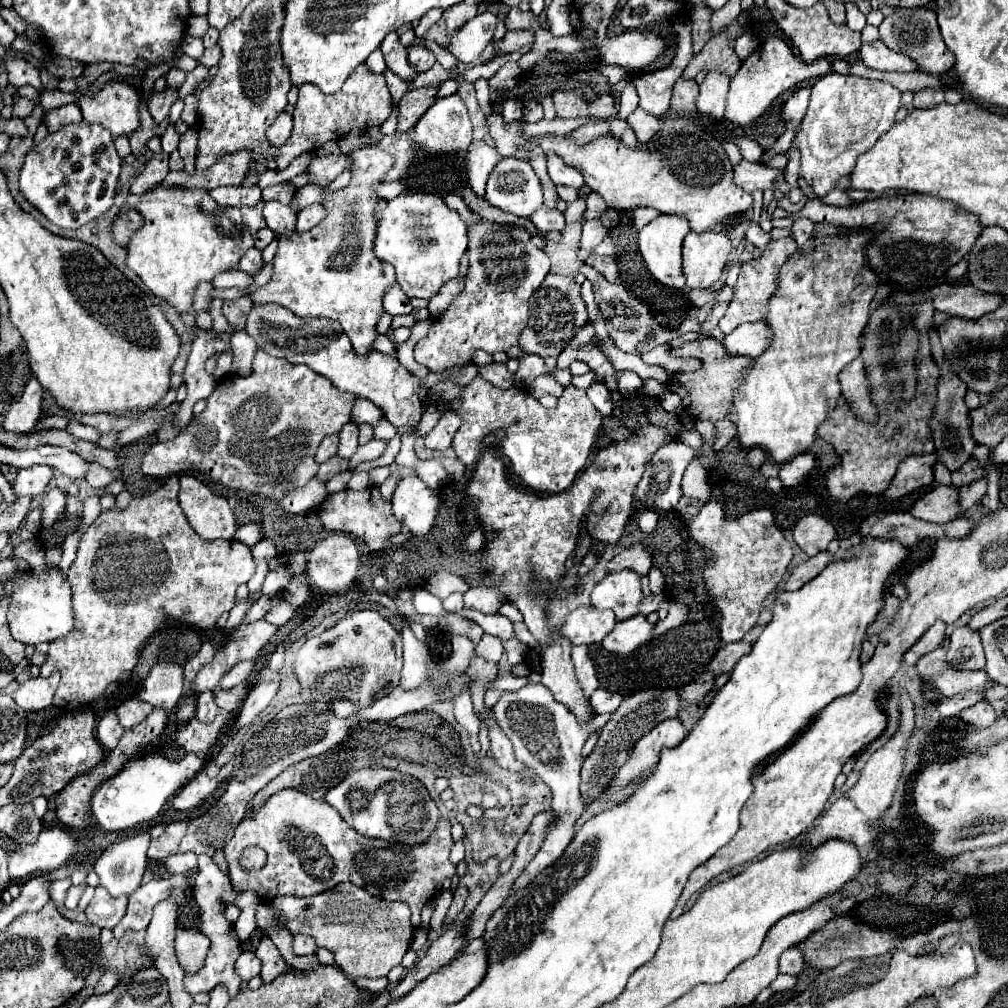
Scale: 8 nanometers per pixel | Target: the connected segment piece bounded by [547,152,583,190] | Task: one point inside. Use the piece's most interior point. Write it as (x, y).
(562, 175)

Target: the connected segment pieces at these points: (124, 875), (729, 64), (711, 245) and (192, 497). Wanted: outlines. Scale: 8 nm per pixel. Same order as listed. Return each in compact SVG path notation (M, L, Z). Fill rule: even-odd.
M149 832L111 844L95 862L99 886L105 888L111 896L133 894L145 874L147 848Z
M717 34L697 56L693 56L689 66L683 70L683 78L695 78L699 70L719 70L727 76L735 76L739 66L741 60L733 52L733 40L729 40L725 34Z
M709 230L709 232L701 232L701 234L689 232L683 242L683 274L687 278L687 286L699 288L699 290L713 286L723 272L729 252L731 252L731 240L727 238L727 234L723 230Z
M181 476L179 504L191 528L203 540L233 540L237 520L227 498L213 494L193 476Z

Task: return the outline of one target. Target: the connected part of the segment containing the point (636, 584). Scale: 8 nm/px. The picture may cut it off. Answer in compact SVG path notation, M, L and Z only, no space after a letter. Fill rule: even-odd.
M633 570L609 572L591 592L591 604L599 610L613 610L617 620L635 616L641 600L641 576L633 574Z

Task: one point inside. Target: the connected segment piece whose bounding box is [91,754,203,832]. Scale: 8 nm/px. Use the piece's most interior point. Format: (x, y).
(138, 792)

